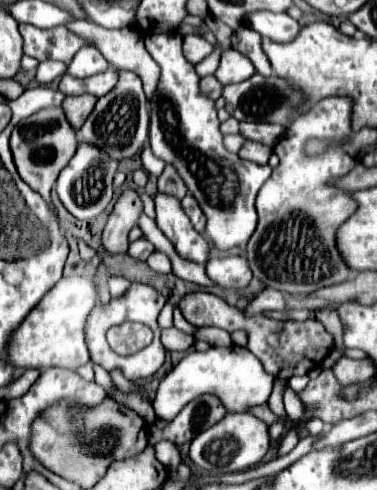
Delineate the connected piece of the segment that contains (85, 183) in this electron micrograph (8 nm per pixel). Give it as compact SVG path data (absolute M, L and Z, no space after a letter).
M79 142L73 158L69 160L69 164L61 170L57 178L59 200L79 220L89 220L89 218L99 216L113 198L113 176L117 172L117 166L119 162L109 158L105 150L89 142Z

